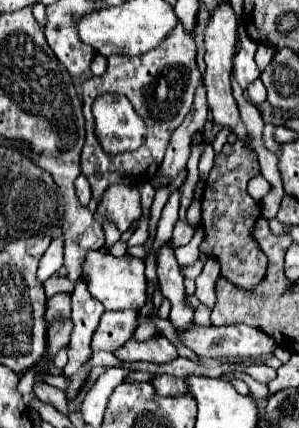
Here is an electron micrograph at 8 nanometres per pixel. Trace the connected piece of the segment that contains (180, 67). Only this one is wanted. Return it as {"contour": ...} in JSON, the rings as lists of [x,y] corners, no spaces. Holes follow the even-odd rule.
{"contour":[[[183,25],[161,43],[161,47],[155,47],[153,51],[145,55],[113,55],[109,57],[107,73],[101,77],[91,77],[83,83],[83,115],[87,121],[87,141],[81,153],[81,171],[91,183],[91,193],[97,203],[101,203],[103,193],[111,185],[143,185],[153,179],[157,173],[157,167],[163,161],[163,155],[167,151],[167,145],[171,141],[173,131],[183,123],[185,115],[191,111],[195,89],[203,83],[203,75],[197,67],[197,45],[193,37],[183,29]],[[105,93],[119,93],[125,95],[137,115],[147,123],[147,137],[143,145],[137,151],[125,151],[119,155],[109,155],[101,151],[101,143],[95,135],[95,119],[91,113],[91,105],[99,95]]]}

